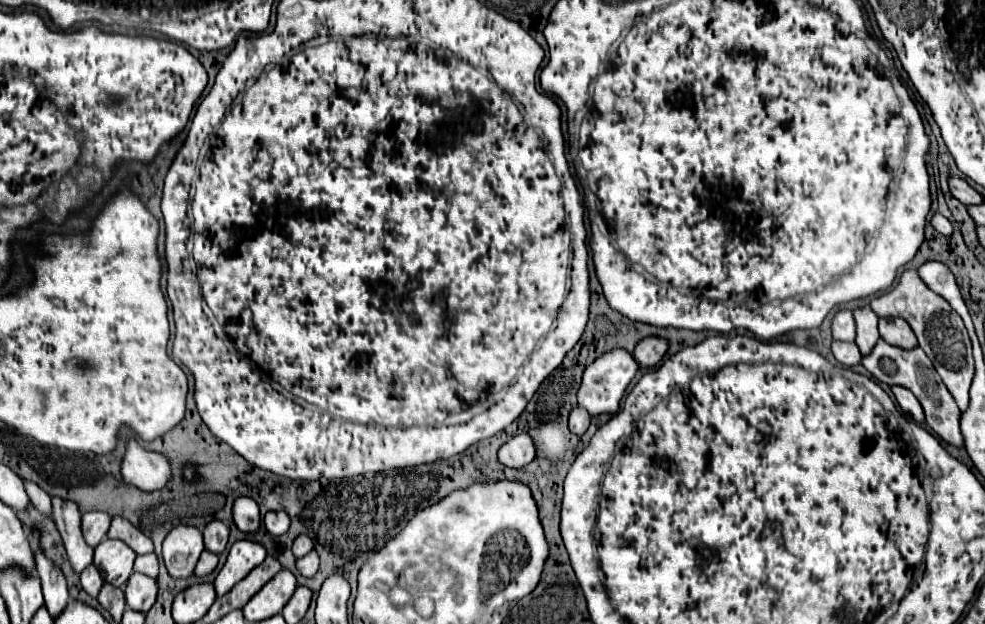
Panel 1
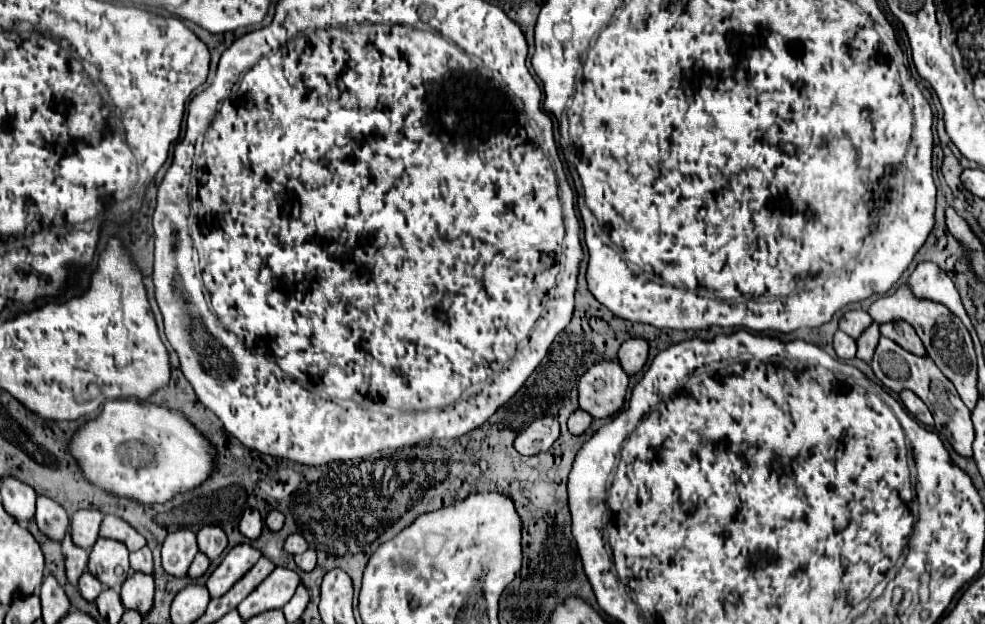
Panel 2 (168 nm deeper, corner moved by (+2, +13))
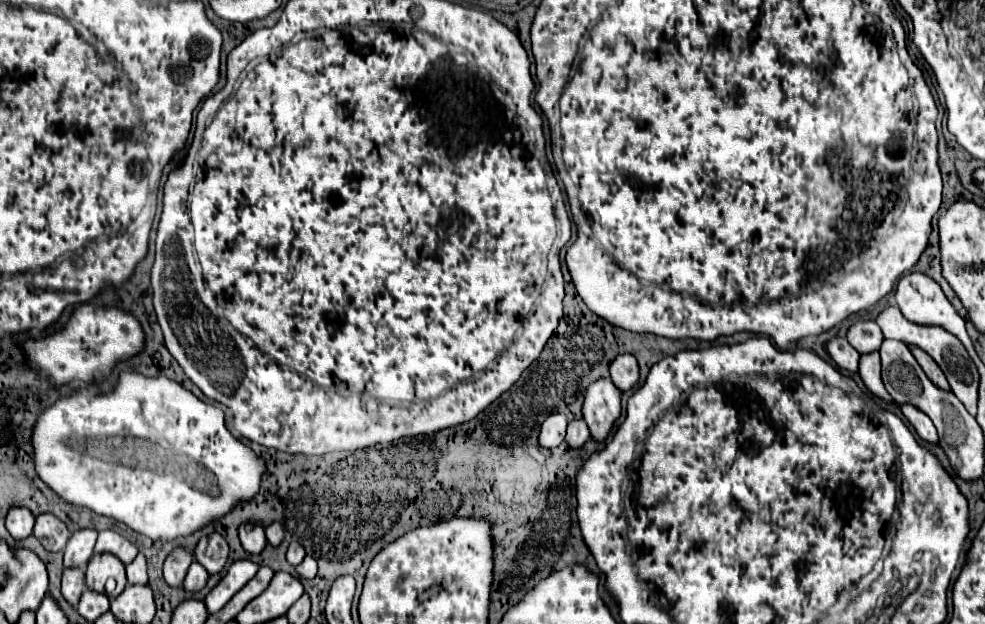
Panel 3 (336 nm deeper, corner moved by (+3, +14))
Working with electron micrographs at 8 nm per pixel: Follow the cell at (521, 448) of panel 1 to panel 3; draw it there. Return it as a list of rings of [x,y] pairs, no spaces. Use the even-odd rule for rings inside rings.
[[[554,413],[550,415],[540,429],[540,445],[544,447],[554,447],[560,445],[564,441],[566,435],[566,427],[568,427],[568,419],[564,413]]]

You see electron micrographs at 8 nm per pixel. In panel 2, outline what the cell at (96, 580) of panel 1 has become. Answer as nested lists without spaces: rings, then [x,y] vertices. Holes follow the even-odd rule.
[[[87,570],[81,574],[81,578],[79,578],[79,590],[81,590],[81,596],[85,598],[85,600],[95,600],[97,598],[97,594],[103,590],[103,584],[93,576],[93,574],[89,574]]]

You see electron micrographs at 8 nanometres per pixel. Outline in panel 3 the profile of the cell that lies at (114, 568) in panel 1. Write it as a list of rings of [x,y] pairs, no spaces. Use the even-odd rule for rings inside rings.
[[[108,553],[106,555],[94,555],[88,563],[88,569],[86,569],[86,587],[90,591],[104,593],[104,583],[110,577],[116,579],[116,589],[112,595],[120,595],[126,587],[124,565],[120,565],[120,561],[116,561],[116,557],[108,557]]]

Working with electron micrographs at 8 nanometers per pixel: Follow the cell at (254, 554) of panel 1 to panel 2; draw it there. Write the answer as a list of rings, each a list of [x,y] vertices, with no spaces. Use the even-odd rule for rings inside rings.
[[[251,544],[233,546],[207,580],[207,590],[211,598],[223,596],[259,560],[259,556],[261,552]]]

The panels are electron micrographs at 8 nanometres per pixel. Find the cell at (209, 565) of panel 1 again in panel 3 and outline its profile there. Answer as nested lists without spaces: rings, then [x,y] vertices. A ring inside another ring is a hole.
[[[192,561],[190,569],[188,569],[188,575],[184,579],[184,591],[190,591],[190,593],[196,593],[200,589],[204,589],[206,581],[208,581],[208,571],[198,563],[198,561]]]

